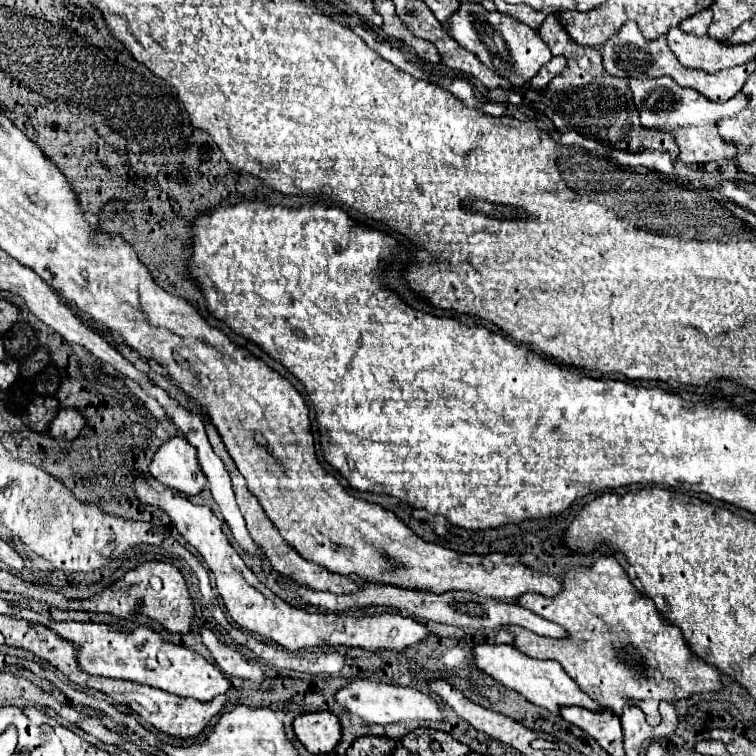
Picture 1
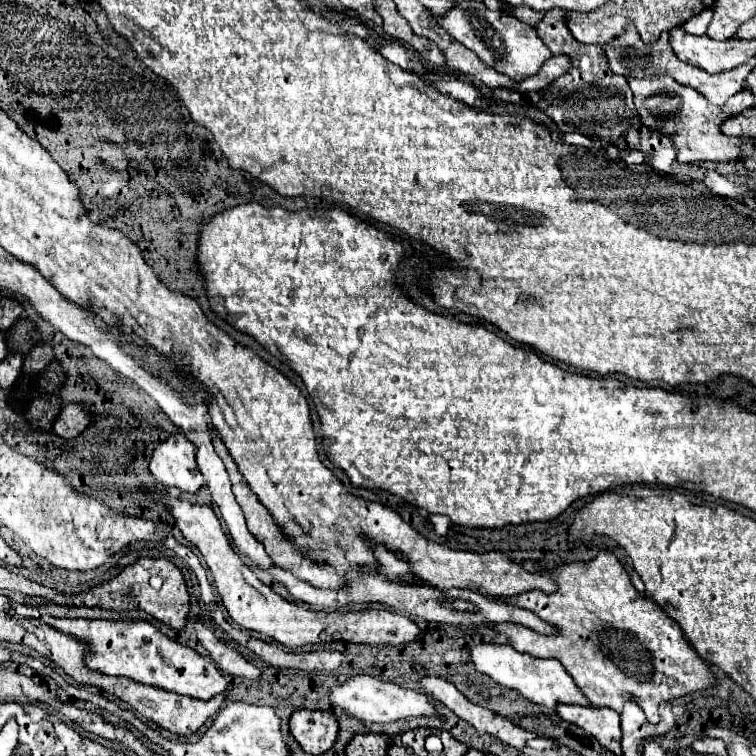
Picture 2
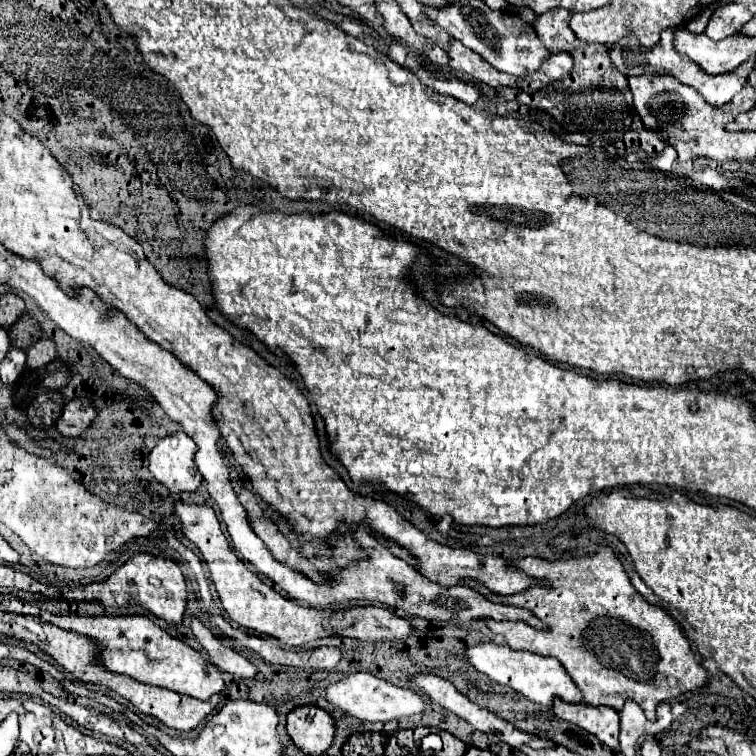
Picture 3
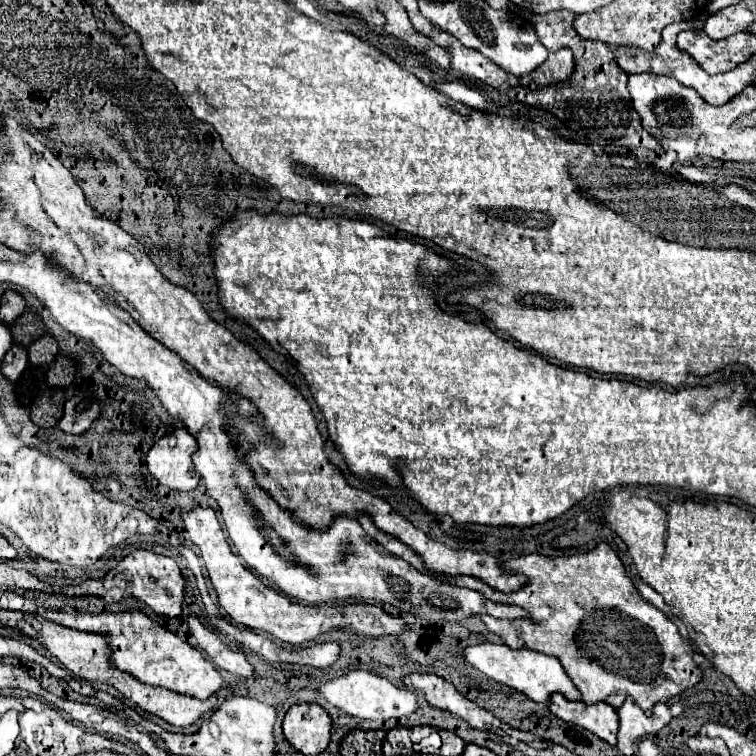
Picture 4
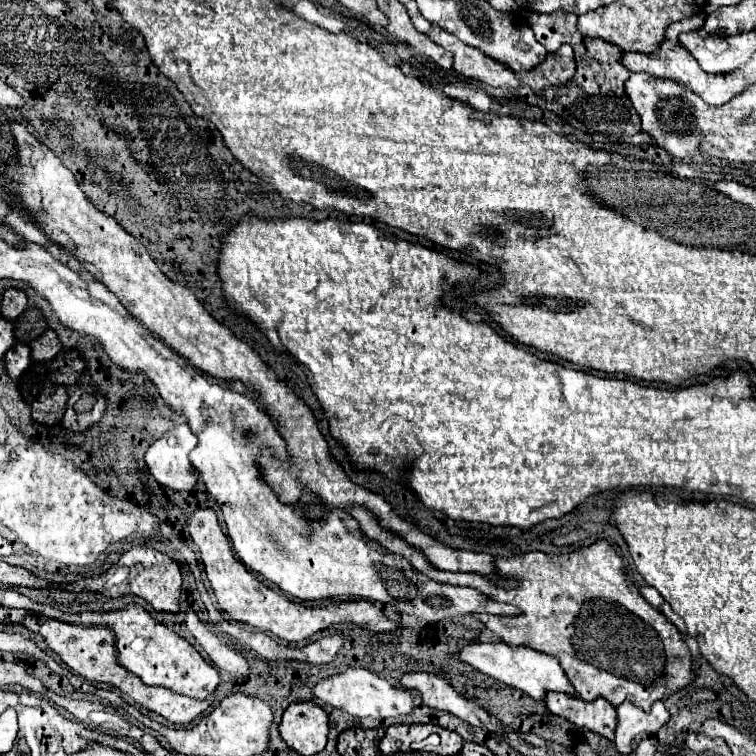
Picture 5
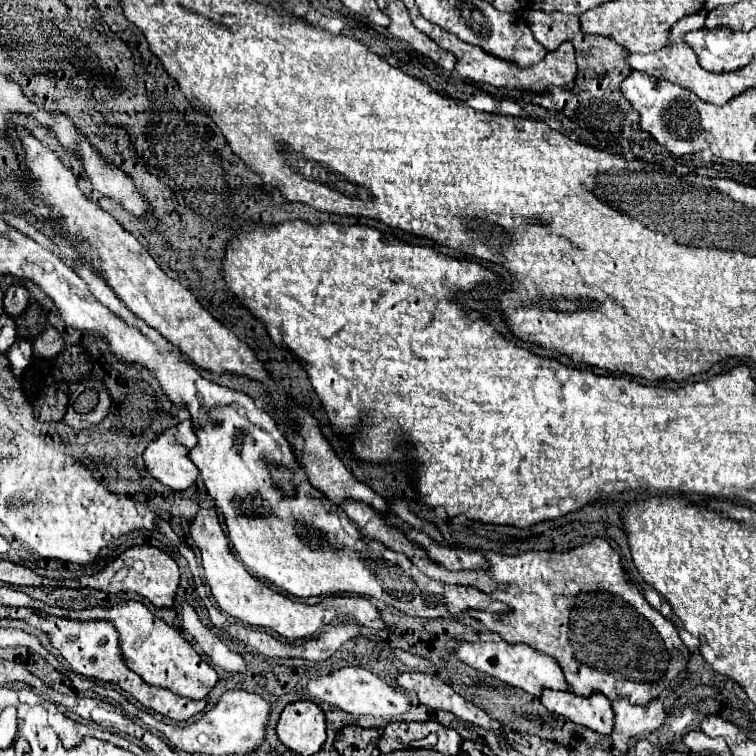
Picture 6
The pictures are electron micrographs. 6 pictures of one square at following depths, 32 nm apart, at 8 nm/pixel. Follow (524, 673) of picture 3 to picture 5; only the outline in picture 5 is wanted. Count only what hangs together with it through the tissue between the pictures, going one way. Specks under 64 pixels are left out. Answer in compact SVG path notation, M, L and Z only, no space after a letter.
M498 642L498 644L466 644L460 650L460 660L470 664L472 668L496 678L498 682L504 682L512 688L526 692L534 700L542 700L544 694L550 690L558 690L558 692L566 692L566 694L576 696L574 688L570 686L570 682L562 670L562 666L558 664L558 660L548 656L548 654L540 654L528 646L512 648L504 642Z

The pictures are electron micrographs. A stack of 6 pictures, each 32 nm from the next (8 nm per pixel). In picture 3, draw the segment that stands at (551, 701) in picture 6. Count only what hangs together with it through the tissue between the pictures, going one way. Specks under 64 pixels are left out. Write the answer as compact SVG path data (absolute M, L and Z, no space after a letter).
M560 698L554 700L552 712L566 720L572 722L586 732L594 734L600 742L610 746L612 750L618 750L618 712L608 706L588 706L588 704L568 704Z

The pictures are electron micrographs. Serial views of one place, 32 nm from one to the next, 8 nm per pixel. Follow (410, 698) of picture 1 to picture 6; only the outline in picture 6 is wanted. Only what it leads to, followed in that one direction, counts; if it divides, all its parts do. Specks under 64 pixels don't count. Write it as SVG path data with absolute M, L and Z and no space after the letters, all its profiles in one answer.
M346 666L338 668L332 674L316 676L308 682L308 694L316 700L322 700L330 706L336 706L350 714L372 714L372 716L396 716L408 710L410 698L392 686L388 686L384 680L380 680L376 674L372 674L366 668L360 666Z

